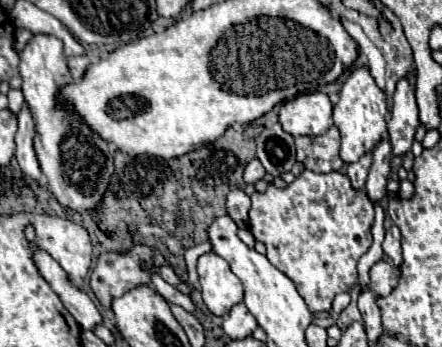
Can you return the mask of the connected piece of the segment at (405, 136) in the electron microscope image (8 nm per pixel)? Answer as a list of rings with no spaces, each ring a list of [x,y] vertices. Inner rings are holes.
[[[401,79],[401,83],[397,83],[397,91],[393,95],[391,115],[393,117],[387,123],[391,151],[393,151],[393,155],[401,157],[411,149],[415,129],[419,127],[417,103],[413,99],[413,85],[407,79]]]

